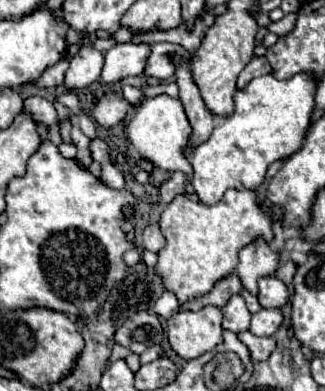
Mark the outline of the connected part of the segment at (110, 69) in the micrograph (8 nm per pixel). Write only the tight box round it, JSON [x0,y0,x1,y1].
[102,44,150,84]

